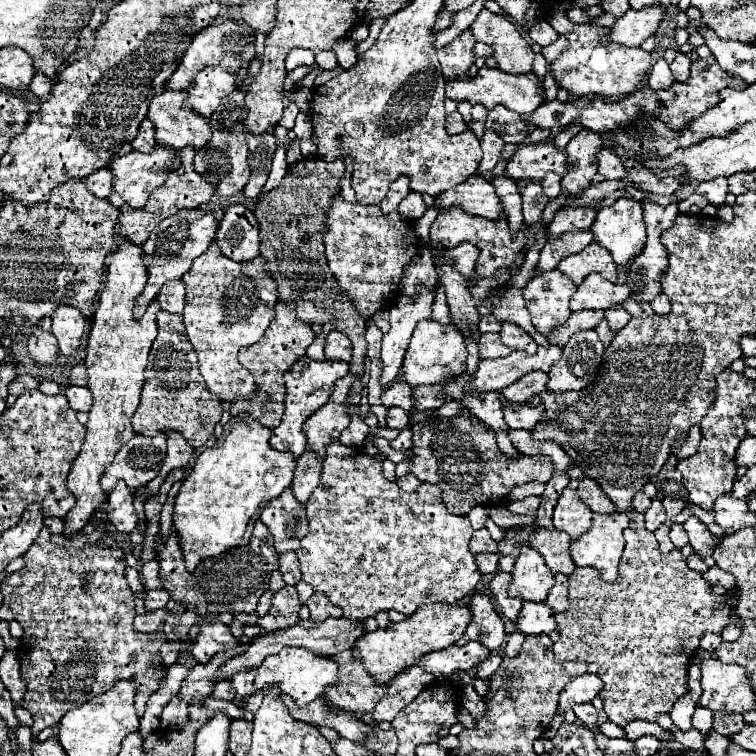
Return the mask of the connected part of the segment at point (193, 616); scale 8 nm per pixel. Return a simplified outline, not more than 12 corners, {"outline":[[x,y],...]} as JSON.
{"outline":[[258,520],[248,546],[190,574],[178,536],[158,538],[166,608],[136,616],[188,648],[206,614],[254,612],[278,554]]}

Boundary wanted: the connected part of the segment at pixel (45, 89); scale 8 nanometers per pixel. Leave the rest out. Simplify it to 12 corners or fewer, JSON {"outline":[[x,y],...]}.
{"outline":[[36,70],[30,82],[38,98],[46,96],[52,88],[52,78]]}

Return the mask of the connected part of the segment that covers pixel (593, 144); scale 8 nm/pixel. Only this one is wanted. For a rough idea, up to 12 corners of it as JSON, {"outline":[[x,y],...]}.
{"outline":[[582,128],[568,142],[570,172],[562,190],[580,194],[596,174],[592,158],[602,150],[602,138]]}

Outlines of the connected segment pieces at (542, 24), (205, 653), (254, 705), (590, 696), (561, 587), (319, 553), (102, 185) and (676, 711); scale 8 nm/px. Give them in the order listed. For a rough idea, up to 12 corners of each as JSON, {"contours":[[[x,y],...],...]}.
{"contours":[[[546,20],[530,28],[530,38],[540,46],[548,46],[558,34]],[[204,620],[190,652],[198,664],[240,640],[220,620]],[[264,690],[242,700],[242,708],[256,712],[266,696]],[[596,674],[570,680],[560,692],[558,714],[550,734],[562,726],[562,714],[576,704],[592,702],[602,688]],[[556,574],[546,604],[554,612],[568,608],[568,576]],[[326,446],[302,580],[366,620],[480,582],[440,488]],[[108,168],[86,178],[86,188],[96,198],[108,198],[114,180]],[[692,658],[688,692],[678,698],[670,716],[680,730],[692,728],[692,714],[702,696],[700,660]]]}

